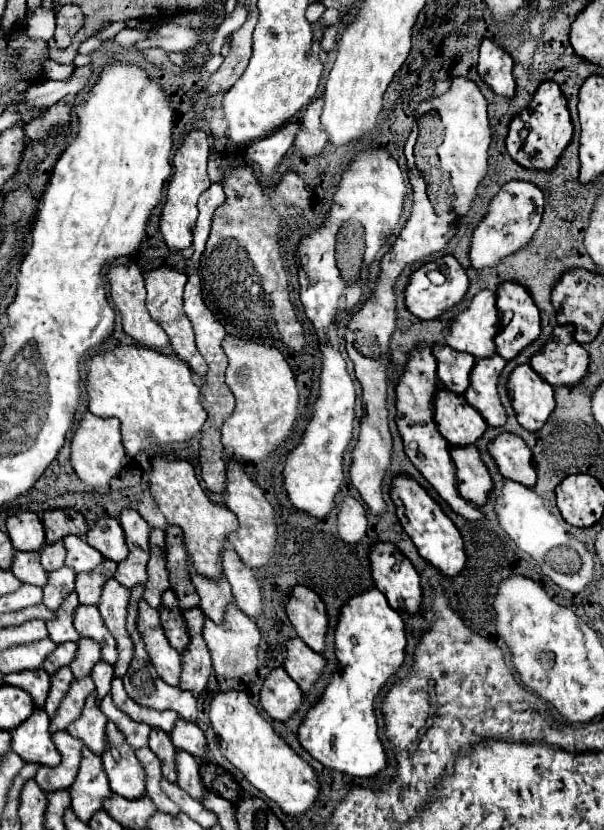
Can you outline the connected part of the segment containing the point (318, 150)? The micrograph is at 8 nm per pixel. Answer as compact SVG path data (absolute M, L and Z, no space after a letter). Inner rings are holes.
M323 97L311 101L301 119L301 129L297 133L295 147L299 149L303 159L319 157L327 145L327 137L325 137L325 131L321 129L321 121L319 121L321 109L323 109Z

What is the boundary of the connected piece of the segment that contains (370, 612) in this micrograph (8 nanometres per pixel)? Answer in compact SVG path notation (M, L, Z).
M377 589L353 597L341 609L335 631L335 653L341 671L331 677L321 701L309 709L297 739L325 767L341 771L349 777L369 779L387 769L385 747L377 733L375 699L389 679L405 663L405 627L401 615L389 607L385 595Z

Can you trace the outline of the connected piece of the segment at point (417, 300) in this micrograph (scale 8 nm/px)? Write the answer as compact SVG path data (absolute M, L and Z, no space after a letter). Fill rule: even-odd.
M445 255L445 257L439 257L439 259L431 261L431 263L423 265L421 269L417 269L417 271L411 275L409 285L407 285L407 301L405 301L405 303L407 303L407 309L409 309L415 317L431 321L431 319L439 319L443 313L447 313L447 311L453 309L457 303L461 303L463 297L465 297L465 293L467 293L467 289L469 289L469 277L467 277L465 269L459 265L459 261L457 261L455 257ZM429 271L441 271L441 273L447 277L445 285L439 285L439 287L433 285L433 283L427 279L427 273L429 273Z

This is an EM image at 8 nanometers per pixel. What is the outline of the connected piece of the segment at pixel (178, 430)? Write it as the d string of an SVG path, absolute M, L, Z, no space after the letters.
M115 347L103 355L91 357L87 361L87 393L89 393L89 411L97 417L117 417L121 421L123 447L131 459L135 459L141 451L151 445L167 445L167 443L183 443L189 441L195 433L201 431L207 411L201 401L201 389L195 385L193 373L185 361L179 357L163 355L145 347Z

